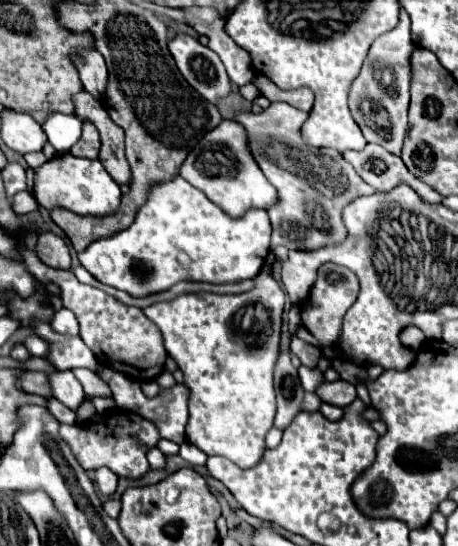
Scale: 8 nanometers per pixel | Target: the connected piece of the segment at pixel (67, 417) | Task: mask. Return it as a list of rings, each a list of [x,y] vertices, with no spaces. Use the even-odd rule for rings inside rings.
[[[50,398],[48,400],[48,410],[56,416],[56,420],[58,422],[62,422],[62,424],[74,424],[74,420],[76,420],[76,414],[72,412],[72,410],[68,410],[66,406],[62,406],[62,402],[58,402],[56,398]]]

